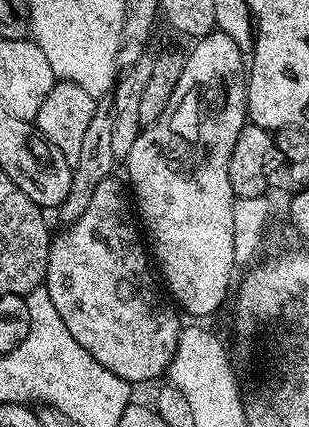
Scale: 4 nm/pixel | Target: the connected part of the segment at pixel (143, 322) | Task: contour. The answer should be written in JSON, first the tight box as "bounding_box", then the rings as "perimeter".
{"bounding_box":[44,178,183,386],"perimeter":[[[109,178],[100,182],[93,191],[92,202],[84,214],[68,224],[65,229],[67,232],[62,232],[59,236],[57,233],[51,239],[44,287],[52,298],[52,306],[56,306],[56,314],[60,314],[64,326],[68,326],[68,334],[72,334],[72,338],[76,338],[76,342],[80,342],[80,346],[84,346],[84,350],[88,350],[88,354],[92,354],[92,358],[100,362],[100,366],[112,370],[112,374],[130,385],[138,386],[167,371],[183,325],[178,324],[179,313],[166,305],[167,297],[160,287],[159,277],[155,269],[154,272],[150,269],[152,260],[143,233],[140,228],[138,233],[138,228],[134,225],[136,216],[132,211],[131,197],[123,181],[119,180]]]}

